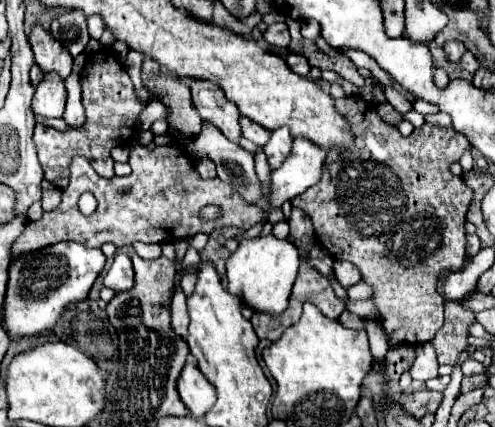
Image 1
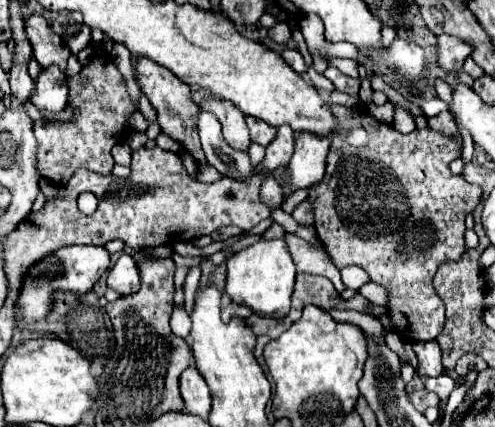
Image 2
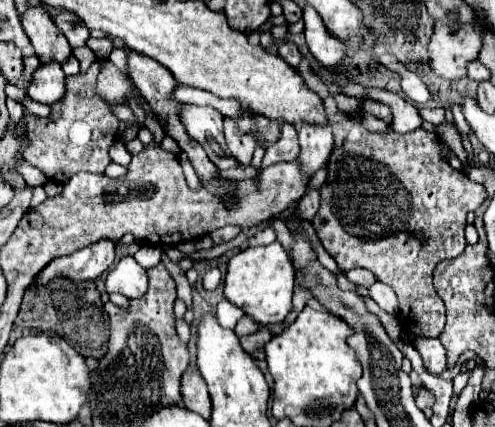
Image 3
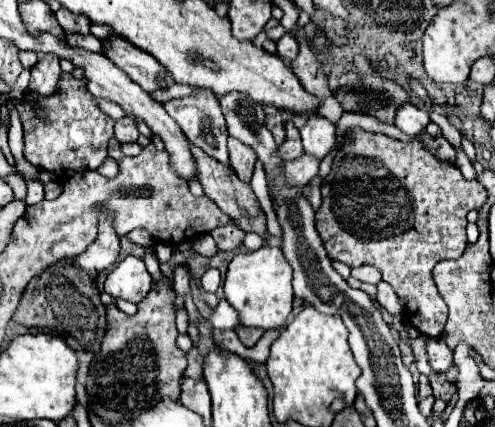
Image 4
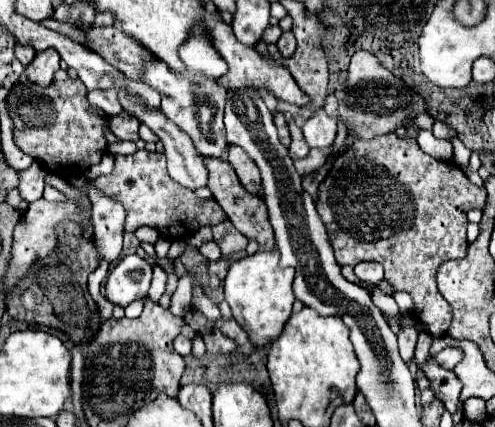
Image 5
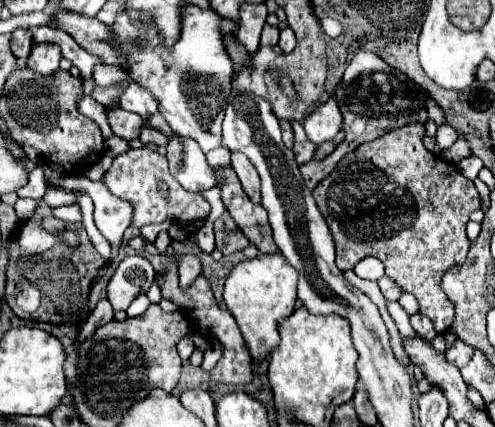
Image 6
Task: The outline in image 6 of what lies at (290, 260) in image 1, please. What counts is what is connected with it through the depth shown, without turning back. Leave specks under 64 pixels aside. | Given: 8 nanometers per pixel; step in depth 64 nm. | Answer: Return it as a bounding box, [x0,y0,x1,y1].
[224,254,298,358]

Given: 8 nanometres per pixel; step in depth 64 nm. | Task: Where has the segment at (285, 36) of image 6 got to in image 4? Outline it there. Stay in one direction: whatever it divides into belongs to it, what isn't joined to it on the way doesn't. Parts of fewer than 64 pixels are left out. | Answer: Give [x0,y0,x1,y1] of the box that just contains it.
[278,36,298,62]

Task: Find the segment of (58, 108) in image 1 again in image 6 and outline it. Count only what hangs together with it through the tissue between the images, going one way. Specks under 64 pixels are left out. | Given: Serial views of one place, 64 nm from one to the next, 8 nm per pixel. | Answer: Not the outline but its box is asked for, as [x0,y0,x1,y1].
[28,44,62,76]

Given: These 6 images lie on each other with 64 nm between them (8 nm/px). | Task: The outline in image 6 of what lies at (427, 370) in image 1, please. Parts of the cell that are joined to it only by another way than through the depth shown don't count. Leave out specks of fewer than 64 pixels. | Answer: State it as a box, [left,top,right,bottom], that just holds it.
[444,340,474,368]

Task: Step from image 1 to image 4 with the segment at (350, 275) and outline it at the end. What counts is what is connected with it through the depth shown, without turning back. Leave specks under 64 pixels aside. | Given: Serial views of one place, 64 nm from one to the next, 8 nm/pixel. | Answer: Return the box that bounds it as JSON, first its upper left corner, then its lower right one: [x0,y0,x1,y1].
[352,266,382,284]

